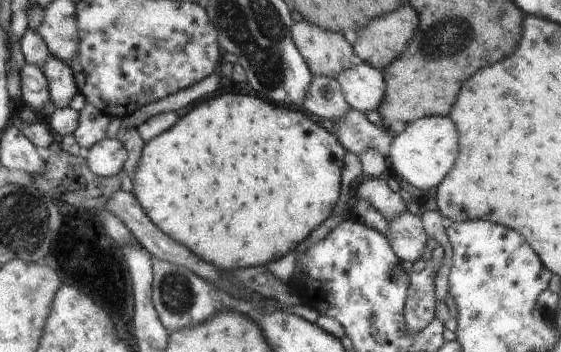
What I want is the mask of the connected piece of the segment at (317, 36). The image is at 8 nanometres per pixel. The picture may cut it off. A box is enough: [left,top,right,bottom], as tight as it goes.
[291,20,356,76]

